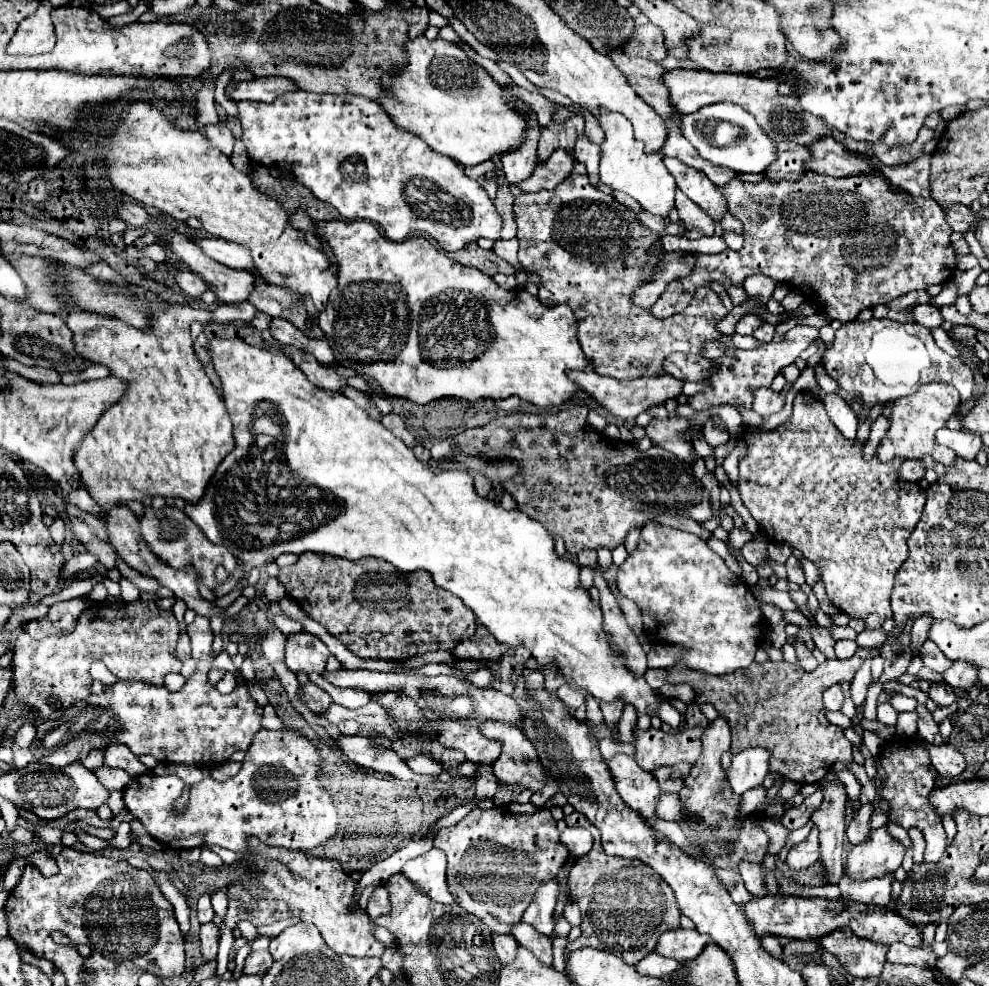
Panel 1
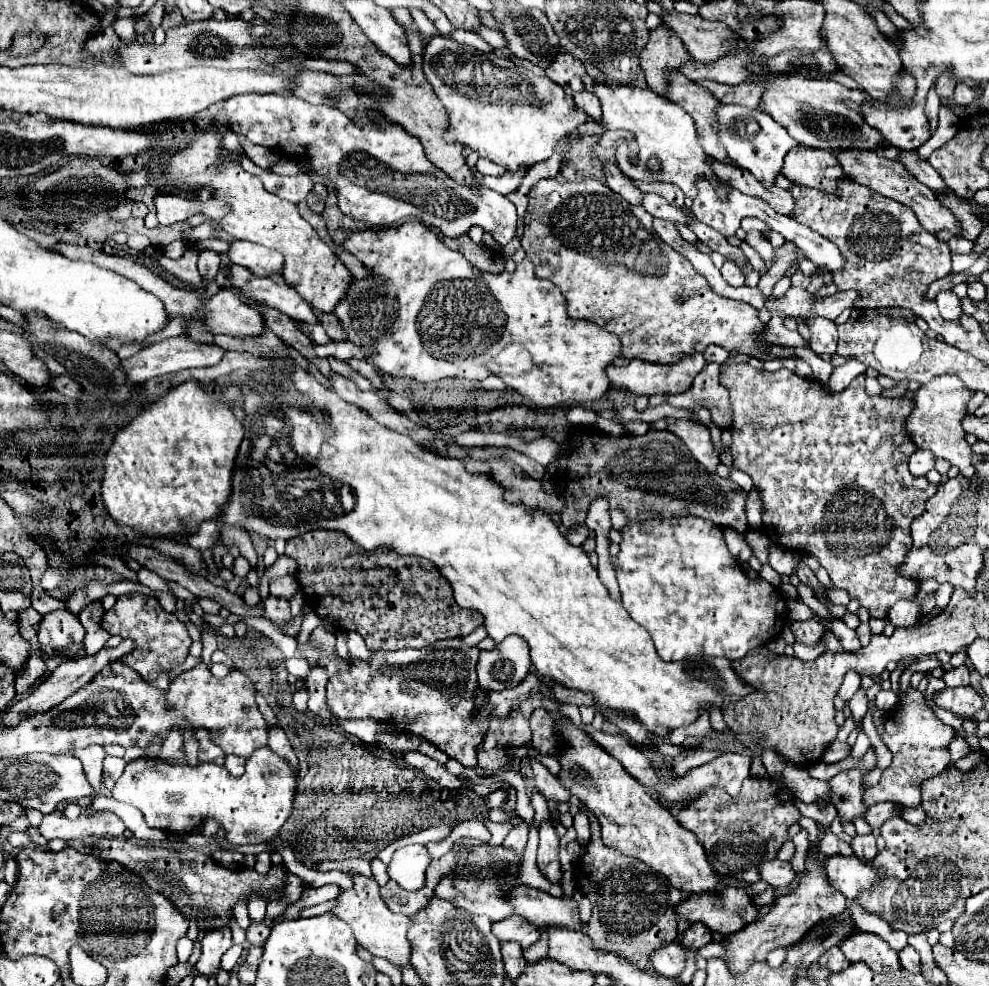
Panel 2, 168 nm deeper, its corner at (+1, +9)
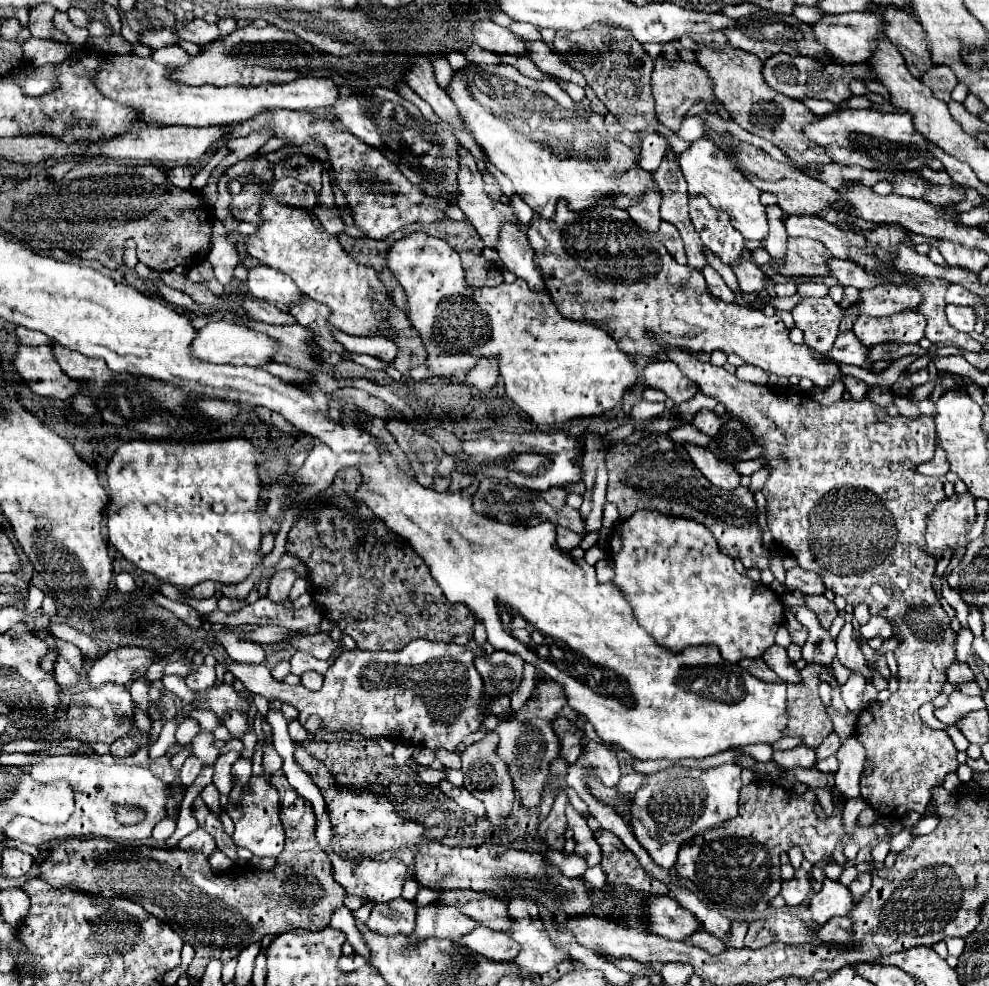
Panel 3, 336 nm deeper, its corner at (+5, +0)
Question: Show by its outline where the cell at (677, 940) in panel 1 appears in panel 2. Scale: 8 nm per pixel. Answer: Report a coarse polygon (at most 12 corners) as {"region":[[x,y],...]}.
{"region":[[702,922],[692,924],[680,944],[702,948],[712,940],[712,930]]}

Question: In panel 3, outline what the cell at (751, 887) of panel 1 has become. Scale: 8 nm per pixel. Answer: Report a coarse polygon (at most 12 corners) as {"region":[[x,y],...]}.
{"region":[[800,867],[794,879],[782,881],[780,895],[788,907],[810,895],[812,875]]}

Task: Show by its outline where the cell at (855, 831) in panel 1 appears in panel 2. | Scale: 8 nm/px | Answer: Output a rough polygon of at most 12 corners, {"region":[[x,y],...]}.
{"region":[[854,836],[852,848],[856,856],[870,862],[876,854],[876,838]]}

